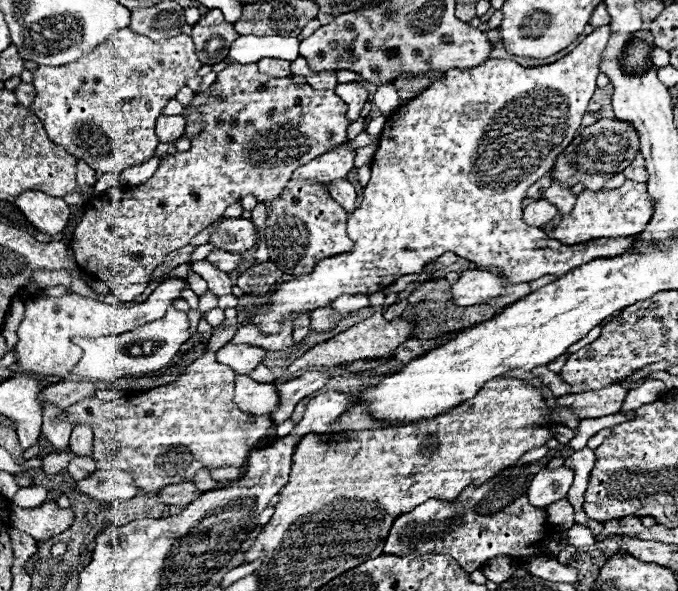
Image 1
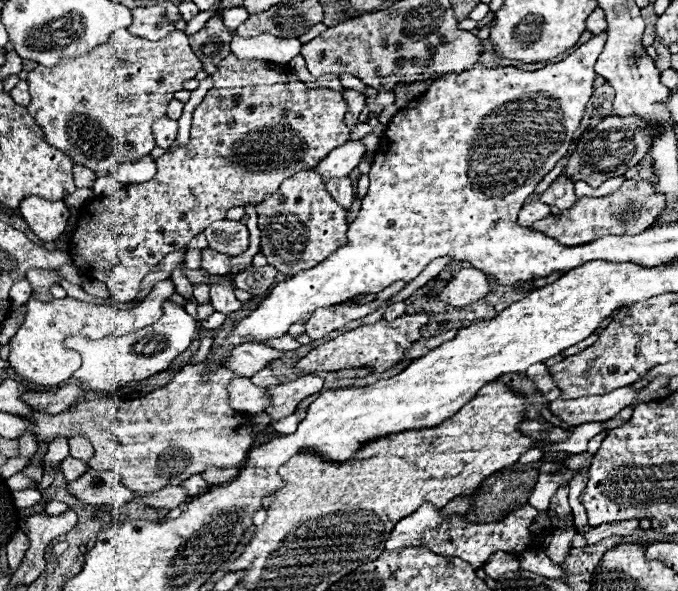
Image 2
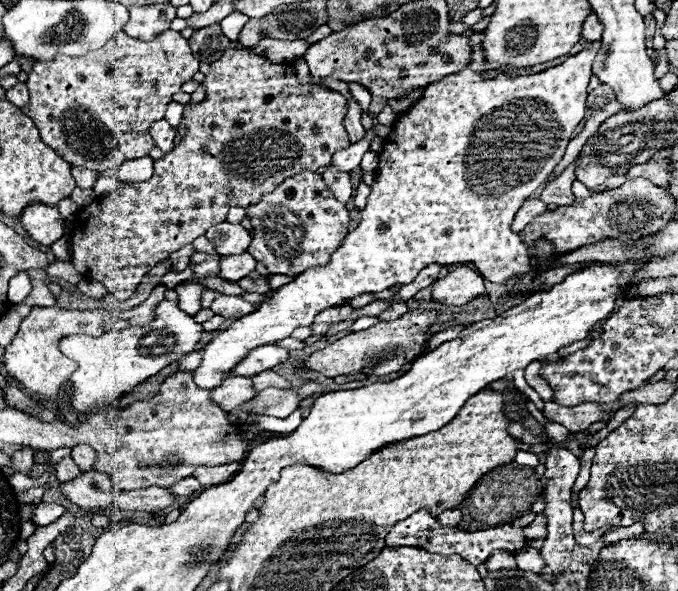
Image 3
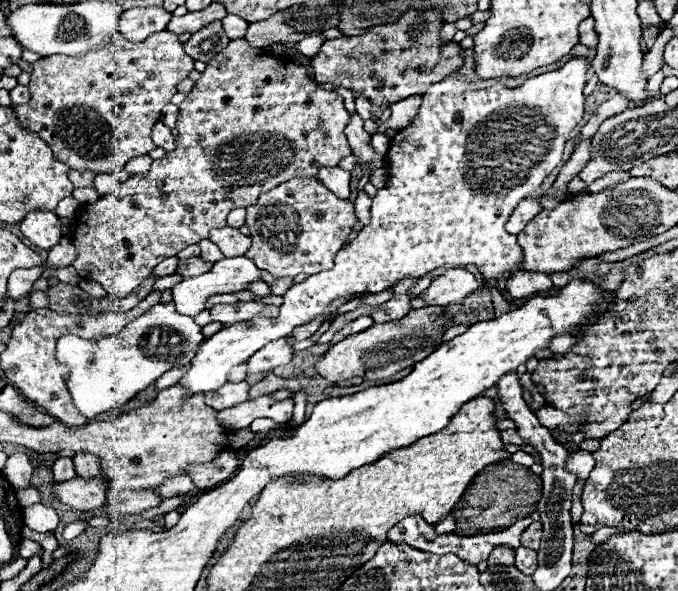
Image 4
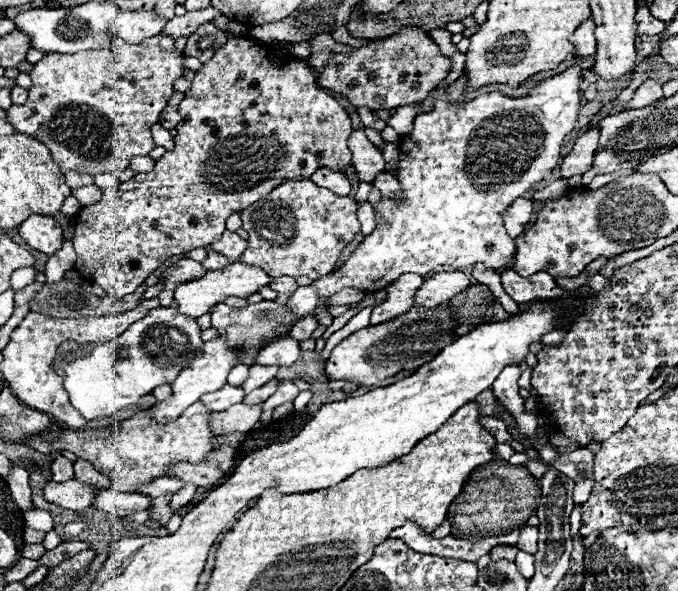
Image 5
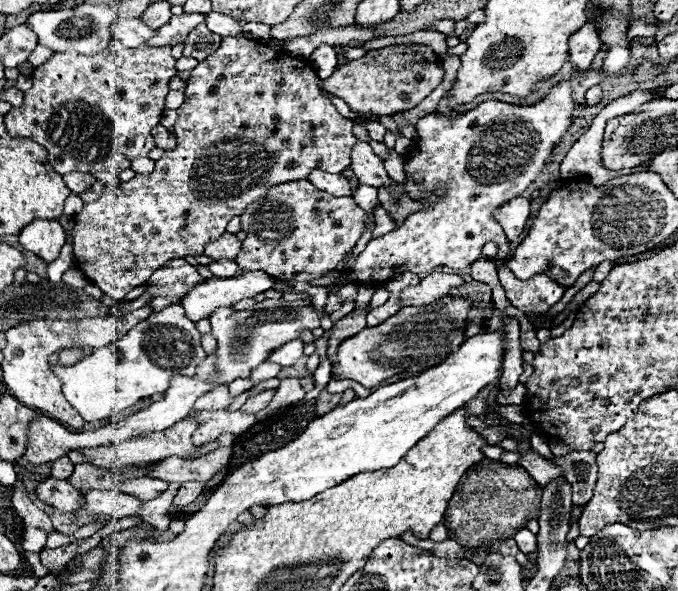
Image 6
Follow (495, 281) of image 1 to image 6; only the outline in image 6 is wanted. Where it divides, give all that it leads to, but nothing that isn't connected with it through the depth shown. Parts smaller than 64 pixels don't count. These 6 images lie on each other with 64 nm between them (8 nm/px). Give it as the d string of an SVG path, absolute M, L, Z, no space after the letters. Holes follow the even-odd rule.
M430 272L426 278L420 280L416 286L408 286L400 294L400 306L422 306L436 302L442 294L450 294L460 288L464 280L454 274L444 272Z

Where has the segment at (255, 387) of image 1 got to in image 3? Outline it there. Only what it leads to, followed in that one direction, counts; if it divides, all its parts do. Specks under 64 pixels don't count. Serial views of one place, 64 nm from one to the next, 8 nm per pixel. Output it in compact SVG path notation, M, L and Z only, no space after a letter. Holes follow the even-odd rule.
M230 376L222 382L222 386L212 390L212 402L220 404L220 408L226 408L226 412L240 404L246 404L252 398L254 398L252 380L244 376Z

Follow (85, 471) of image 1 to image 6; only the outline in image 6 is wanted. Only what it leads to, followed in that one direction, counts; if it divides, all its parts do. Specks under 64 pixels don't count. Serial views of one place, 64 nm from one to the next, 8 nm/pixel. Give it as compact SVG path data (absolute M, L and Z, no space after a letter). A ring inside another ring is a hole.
M64 456L64 458L60 458L52 464L52 474L50 476L56 478L56 480L66 480L72 472L74 472L74 464L70 462L68 456Z

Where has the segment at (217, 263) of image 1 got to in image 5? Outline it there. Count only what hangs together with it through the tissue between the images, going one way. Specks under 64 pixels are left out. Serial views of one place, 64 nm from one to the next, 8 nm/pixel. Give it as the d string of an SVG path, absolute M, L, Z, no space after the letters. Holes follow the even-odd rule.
M190 258L178 260L178 262L170 264L168 268L164 268L164 272L160 276L160 282L164 284L162 290L174 292L180 284L184 284L188 280L198 280L198 276L204 276L204 272L206 272L206 268L202 268L202 264L198 264Z

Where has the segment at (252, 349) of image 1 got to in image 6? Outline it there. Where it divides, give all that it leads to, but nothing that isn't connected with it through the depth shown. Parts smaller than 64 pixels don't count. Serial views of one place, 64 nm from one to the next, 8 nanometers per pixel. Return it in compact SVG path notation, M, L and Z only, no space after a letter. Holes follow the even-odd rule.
M292 340L292 342L280 346L278 350L274 350L268 356L268 362L276 362L280 366L292 366L298 358L302 358L302 350L304 350L304 342L302 340Z

